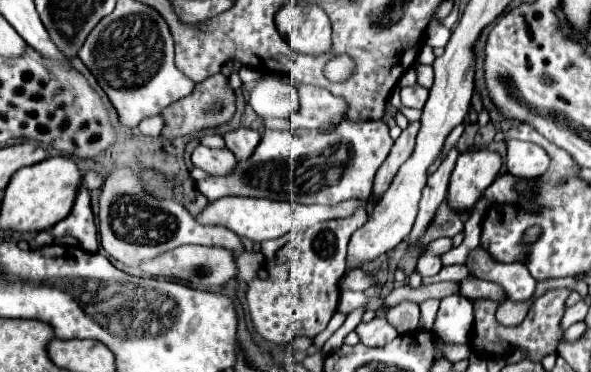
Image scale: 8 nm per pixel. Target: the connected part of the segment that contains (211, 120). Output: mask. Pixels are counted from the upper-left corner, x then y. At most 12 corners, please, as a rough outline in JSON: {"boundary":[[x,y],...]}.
{"boundary":[[227,77],[197,83],[161,115],[167,139],[227,123],[235,95]]}

